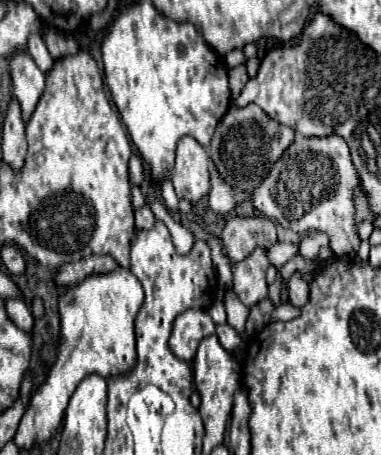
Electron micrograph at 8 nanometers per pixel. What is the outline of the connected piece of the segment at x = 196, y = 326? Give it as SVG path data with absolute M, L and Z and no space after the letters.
M186 310L176 316L170 334L170 350L184 362L190 362L198 350L198 344L214 334L214 322L206 310Z

